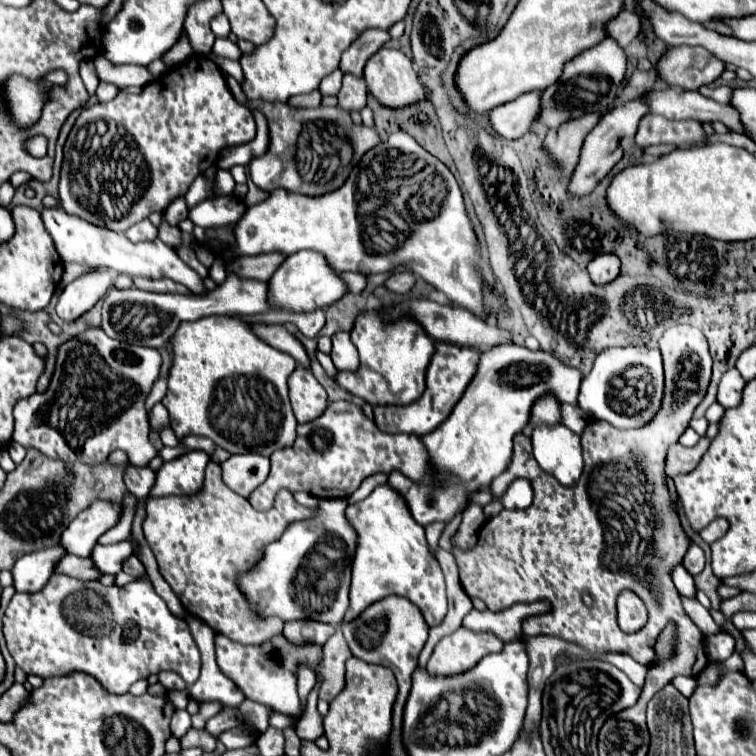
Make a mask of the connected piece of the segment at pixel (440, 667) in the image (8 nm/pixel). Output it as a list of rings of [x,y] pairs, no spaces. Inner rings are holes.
[[[460,627],[438,641],[426,669],[434,675],[456,675],[471,669],[484,655],[500,651],[502,645],[504,643],[490,631],[474,633]]]

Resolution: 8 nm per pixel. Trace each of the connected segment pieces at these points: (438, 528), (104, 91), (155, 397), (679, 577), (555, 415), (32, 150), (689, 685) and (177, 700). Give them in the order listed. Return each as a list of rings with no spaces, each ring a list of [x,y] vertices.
[[[430,523],[426,527],[426,537],[428,537],[428,545],[432,551],[438,547],[438,539],[440,539],[442,531],[444,531],[444,523]]]
[[[100,81],[98,91],[96,91],[96,95],[98,95],[100,101],[110,101],[110,99],[114,99],[118,93],[120,93],[120,87],[116,87],[114,83],[106,83],[106,81]]]
[[[167,376],[159,378],[154,382],[154,385],[148,394],[148,397],[146,397],[145,401],[145,407],[147,410],[147,414],[149,415],[149,412],[151,408],[158,402],[160,402],[163,397],[166,395],[167,392]]]
[[[682,565],[674,567],[672,579],[674,579],[674,585],[676,585],[676,589],[680,591],[682,597],[690,597],[690,599],[696,597],[696,585],[694,585],[694,579],[688,575],[688,571],[686,571]]]
[[[546,395],[546,399],[540,399],[536,405],[534,405],[534,415],[532,415],[532,421],[530,425],[522,431],[526,437],[530,437],[534,425],[538,423],[550,423],[550,425],[556,425],[560,423],[560,403],[554,403],[554,399],[550,399],[550,395]]]
[[[42,135],[28,139],[25,145],[28,153],[34,157],[43,157],[47,152],[47,139]]]
[[[676,677],[676,679],[672,681],[672,685],[674,685],[684,697],[690,697],[690,695],[696,691],[698,681],[696,681],[696,677]]]
[[[184,689],[184,691],[168,691],[168,699],[178,707],[178,709],[186,709],[186,705],[190,703],[190,693],[188,693],[188,689]]]

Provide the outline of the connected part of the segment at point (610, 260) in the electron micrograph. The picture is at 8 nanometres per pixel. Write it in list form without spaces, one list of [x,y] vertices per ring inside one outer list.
[[[612,253],[598,255],[596,259],[592,259],[588,263],[588,273],[590,273],[592,281],[598,283],[598,285],[614,281],[618,277],[618,273],[620,273],[620,259],[618,259],[618,255],[612,255]]]

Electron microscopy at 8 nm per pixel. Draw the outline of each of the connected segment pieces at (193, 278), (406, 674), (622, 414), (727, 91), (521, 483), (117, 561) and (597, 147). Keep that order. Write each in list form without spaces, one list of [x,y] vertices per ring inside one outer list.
[[[46,207],[42,209],[42,221],[48,229],[48,233],[54,239],[56,251],[62,257],[62,261],[70,263],[84,263],[90,267],[104,267],[104,269],[114,269],[118,273],[130,275],[130,277],[148,277],[148,279],[160,279],[168,277],[172,281],[178,281],[186,285],[194,295],[204,295],[208,289],[204,287],[200,275],[190,269],[176,253],[174,247],[162,243],[160,239],[154,241],[144,241],[144,243],[130,243],[124,233],[116,231],[106,231],[102,227],[96,227],[84,219],[78,219],[76,215],[66,213],[62,207]]]
[[[390,595],[390,597],[370,605],[358,619],[354,619],[350,623],[342,623],[342,633],[344,633],[344,639],[354,657],[358,657],[366,663],[372,663],[372,665],[388,667],[396,675],[400,695],[394,705],[394,733],[398,733],[400,723],[402,723],[400,717],[404,711],[404,703],[410,693],[412,671],[416,669],[418,655],[428,639],[428,627],[426,627],[426,621],[422,619],[422,613],[418,613],[418,609],[408,599]]]
[[[646,345],[606,347],[598,353],[594,367],[582,379],[578,407],[594,419],[606,419],[618,429],[646,425],[658,411],[664,393],[664,371],[658,349]]]
[[[700,87],[696,91],[714,99],[714,101],[718,101],[718,103],[728,103],[730,95],[732,95],[732,87],[712,87],[712,89],[710,87]]]
[[[516,479],[502,497],[502,503],[508,503],[508,509],[526,509],[532,503],[532,487],[526,479]]]
[[[124,539],[120,543],[114,545],[96,545],[92,551],[92,559],[94,565],[102,571],[102,573],[120,573],[122,571],[122,563],[132,555],[132,543],[130,539]]]
[[[636,97],[636,99],[628,101],[628,103],[616,105],[612,111],[608,111],[598,121],[598,125],[588,133],[588,137],[584,141],[584,147],[582,147],[582,153],[580,153],[580,161],[576,165],[576,171],[574,171],[574,177],[572,177],[572,183],[570,183],[570,191],[574,195],[590,193],[596,187],[596,183],[620,161],[620,157],[622,157],[622,145],[620,145],[620,141],[624,137],[634,137],[636,135],[636,127],[638,127],[640,119],[646,113],[648,113],[646,99],[644,97]]]

